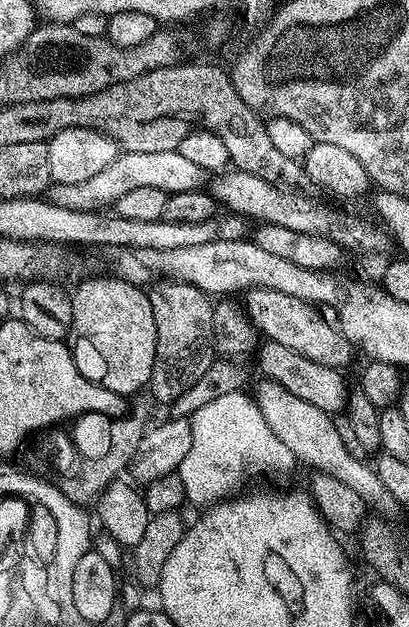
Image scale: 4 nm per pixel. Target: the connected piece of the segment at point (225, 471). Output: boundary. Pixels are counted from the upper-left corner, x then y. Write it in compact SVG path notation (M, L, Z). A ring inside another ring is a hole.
M229 392L203 405L190 417L190 452L186 452L186 460L182 460L178 471L189 503L215 507L231 499L235 490L242 489L248 474L280 474L297 465L290 448L270 432L270 424L266 424L255 397L246 393Z

